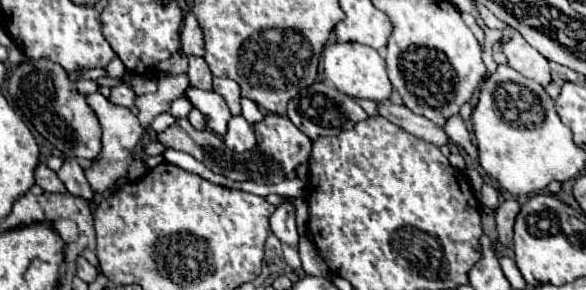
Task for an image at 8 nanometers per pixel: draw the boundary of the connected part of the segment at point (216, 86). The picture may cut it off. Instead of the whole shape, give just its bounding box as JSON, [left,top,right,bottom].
[213,77,241,115]

